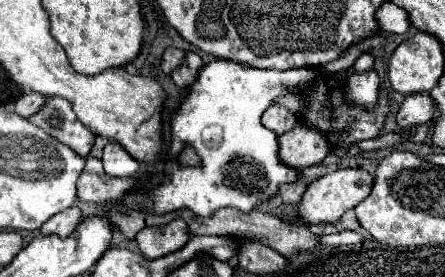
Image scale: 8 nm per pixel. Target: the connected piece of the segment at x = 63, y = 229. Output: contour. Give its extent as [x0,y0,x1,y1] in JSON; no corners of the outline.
[41,208,81,238]

